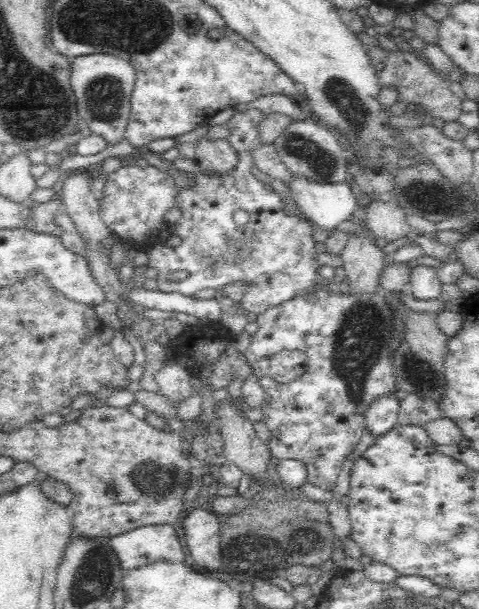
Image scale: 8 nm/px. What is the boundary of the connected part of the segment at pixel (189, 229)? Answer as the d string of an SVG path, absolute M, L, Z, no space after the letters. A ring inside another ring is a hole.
M246 109L237 112L227 121L230 134L226 137L230 144L238 150L238 161L230 172L218 172L208 170L200 166L198 171L185 172L185 179L189 181L187 186L176 185L174 195L174 208L180 211L180 217L171 229L172 237L181 237L182 242L176 247L166 245L165 241L153 243L147 250L149 255L148 267L154 267L158 271L155 278L160 292L169 294L172 292L182 295L192 295L201 289L214 289L223 285L242 282L247 284L245 292L239 301L239 307L250 313L253 318L263 311L292 301L294 298L309 297L314 294L316 287L322 285L325 279L320 275L322 263L318 261L318 249L316 245L323 240L318 234L318 224L306 216L286 213L282 197L272 190L272 186L260 182L251 172L252 163L249 151L261 144L258 137L257 123L264 115L256 109ZM174 271L186 271L188 277L177 283L168 279L168 275Z

